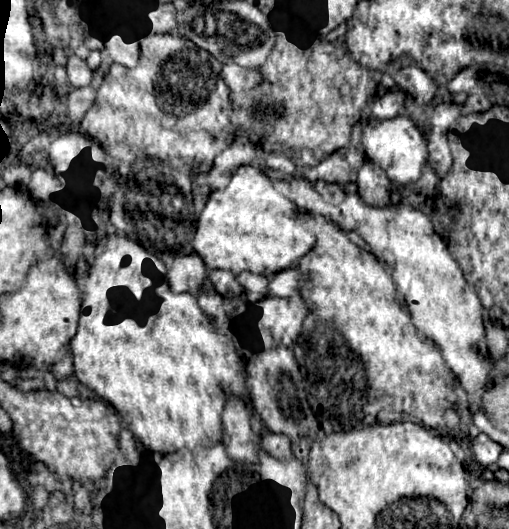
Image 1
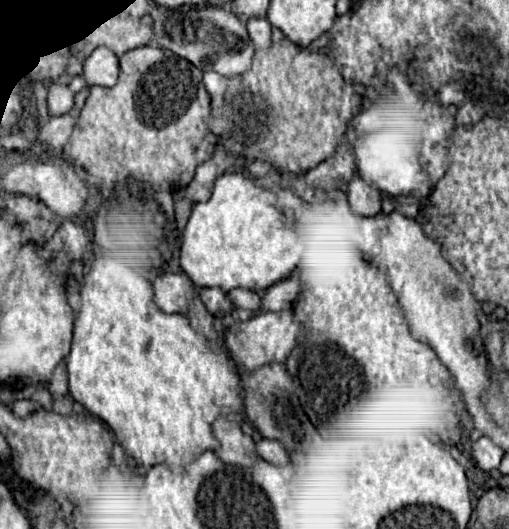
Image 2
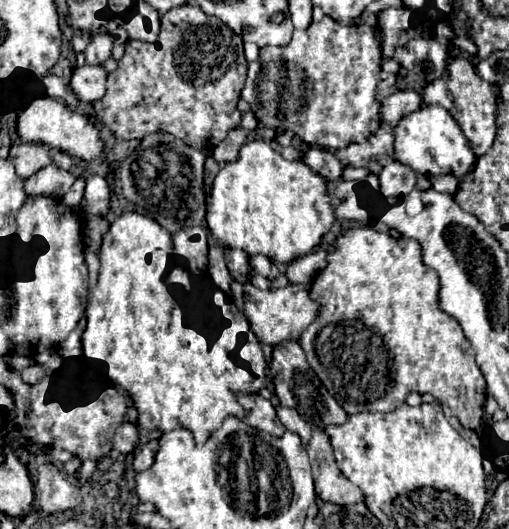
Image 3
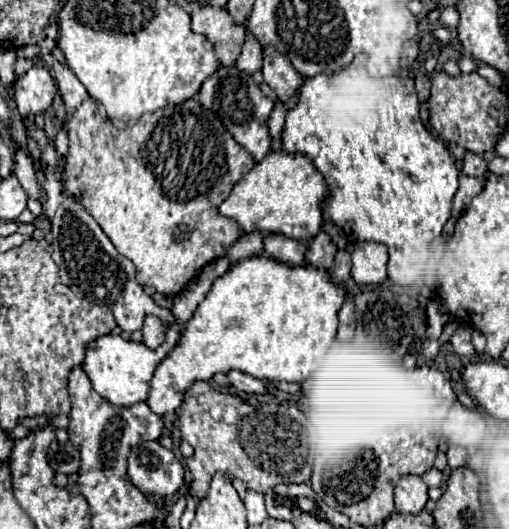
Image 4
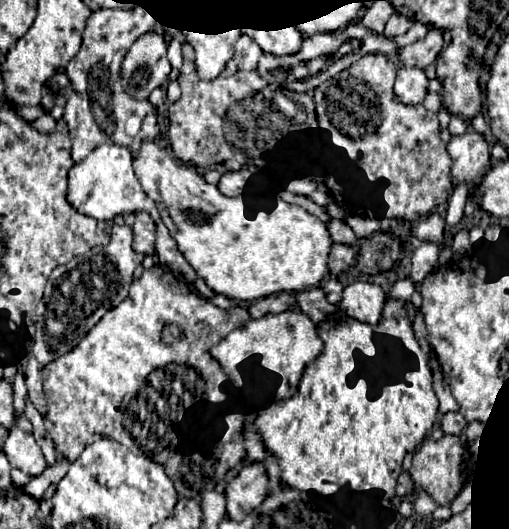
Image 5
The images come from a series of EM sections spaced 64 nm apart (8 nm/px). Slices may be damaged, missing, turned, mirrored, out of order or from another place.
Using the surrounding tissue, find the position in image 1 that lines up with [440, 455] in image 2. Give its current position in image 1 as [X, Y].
[439, 449]

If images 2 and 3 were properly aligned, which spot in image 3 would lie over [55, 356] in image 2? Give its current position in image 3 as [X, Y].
[70, 323]

